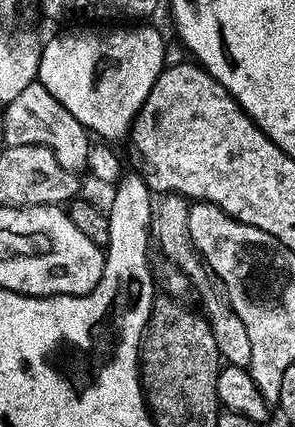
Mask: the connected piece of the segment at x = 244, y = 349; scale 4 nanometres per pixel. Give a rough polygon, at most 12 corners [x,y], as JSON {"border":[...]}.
{"border":[[166,193],[152,239],[202,302],[218,354],[249,368],[252,344],[188,230],[191,200]]}

